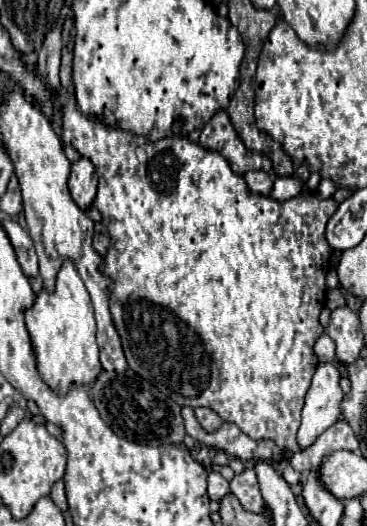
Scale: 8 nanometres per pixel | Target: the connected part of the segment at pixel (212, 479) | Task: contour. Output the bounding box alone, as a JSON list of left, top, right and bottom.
[208,471,228,501]

